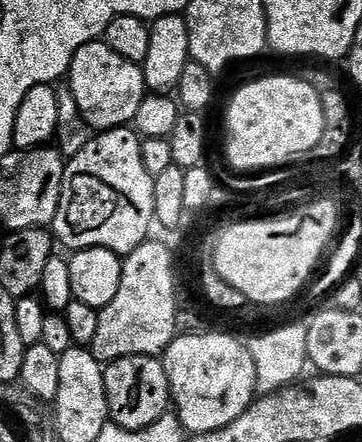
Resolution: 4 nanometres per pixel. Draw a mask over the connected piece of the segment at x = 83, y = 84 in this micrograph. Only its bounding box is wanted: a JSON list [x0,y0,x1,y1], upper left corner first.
[67,39,147,131]

